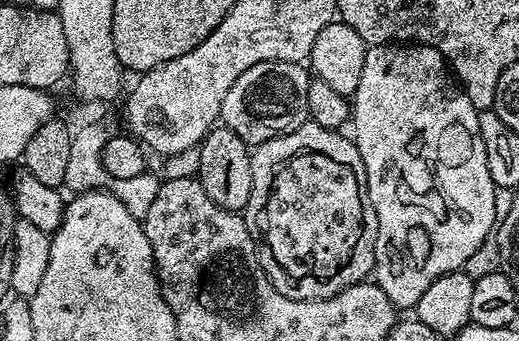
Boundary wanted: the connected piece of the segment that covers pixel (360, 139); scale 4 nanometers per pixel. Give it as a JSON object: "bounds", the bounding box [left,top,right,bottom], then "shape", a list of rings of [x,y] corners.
{"bounds":[352,45,500,308],"shape":[[[383,45],[380,47],[367,46],[364,57],[364,73],[360,73],[360,85],[352,96],[352,138],[358,147],[360,157],[364,161],[366,184],[372,205],[376,209],[378,222],[378,236],[374,246],[373,282],[377,283],[384,293],[388,293],[388,301],[392,301],[395,308],[417,308],[420,297],[424,297],[428,285],[440,277],[453,271],[463,270],[466,262],[482,247],[486,238],[491,238],[496,227],[496,220],[500,215],[496,188],[492,181],[492,173],[488,173],[488,153],[484,153],[484,137],[480,137],[480,121],[478,108],[468,101],[465,91],[456,82],[446,59],[435,47],[425,45]]]}

